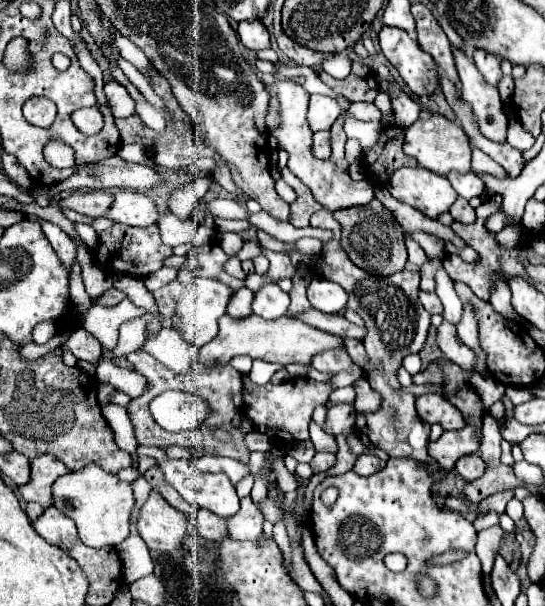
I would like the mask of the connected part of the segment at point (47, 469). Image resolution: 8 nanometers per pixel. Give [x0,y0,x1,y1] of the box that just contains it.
[18,455,68,507]

